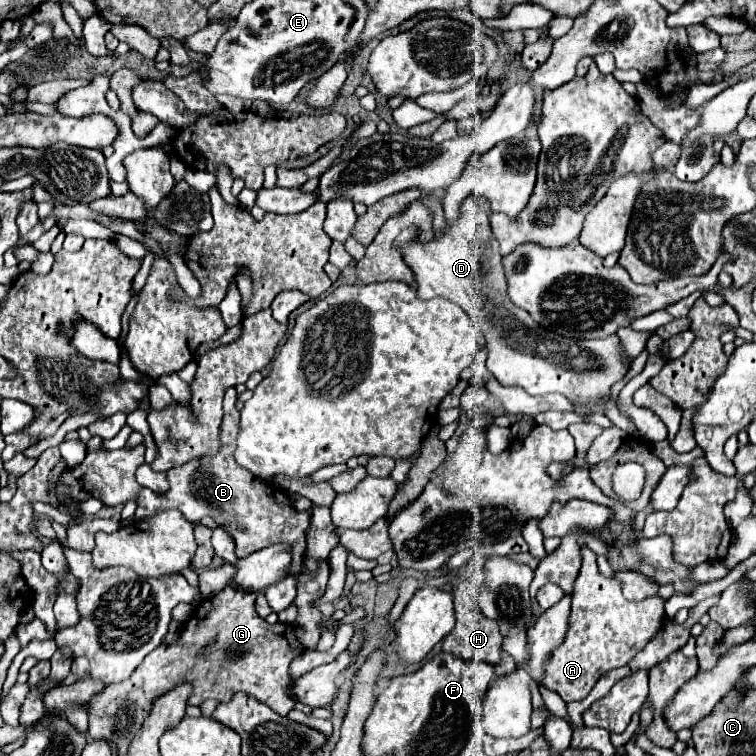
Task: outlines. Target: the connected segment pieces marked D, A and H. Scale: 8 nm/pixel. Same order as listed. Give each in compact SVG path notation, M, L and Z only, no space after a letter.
M471 194L461 206L459 222L451 224L441 238L417 244L415 228L399 234L397 244L405 250L407 264L415 272L419 298L441 296L467 310L471 322L487 338L487 368L501 384L519 386L531 396L561 392L573 402L579 416L589 418L591 406L601 408L603 400L611 400L611 386L629 370L619 338L613 334L601 340L557 340L517 308L507 296L499 242L491 234L487 212L489 202L481 194Z
M585 544L581 546L581 572L573 588L573 604L569 632L565 642L551 654L545 666L543 684L555 690L565 702L587 698L595 682L609 670L625 666L665 624L665 600L649 596L641 602L629 602L623 596L621 584L607 578L597 568L597 554Z
M457 580L457 584L451 586L451 592L455 596L455 616L457 616L457 624L451 632L451 636L447 636L443 640L443 650L451 652L459 658L467 658L467 660L483 660L487 664L497 664L499 662L499 650L501 650L501 634L497 628L497 622L489 620L483 616L481 608L477 606L477 600L473 598L473 594L469 592L469 588Z

